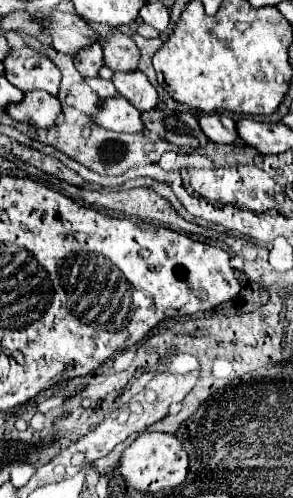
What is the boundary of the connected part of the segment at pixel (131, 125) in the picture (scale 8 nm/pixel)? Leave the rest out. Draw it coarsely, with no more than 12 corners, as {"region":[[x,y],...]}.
{"region":[[114,96],[100,102],[94,124],[142,132],[140,112]]}

